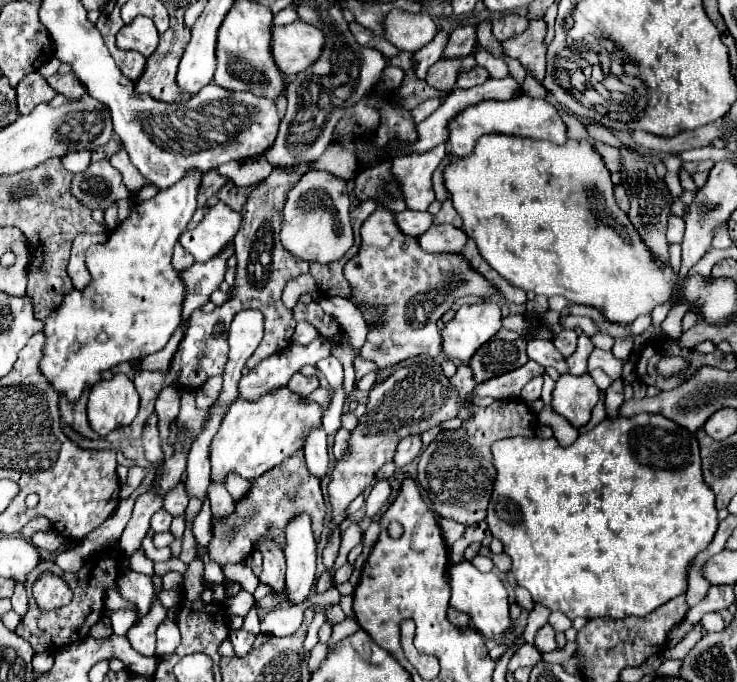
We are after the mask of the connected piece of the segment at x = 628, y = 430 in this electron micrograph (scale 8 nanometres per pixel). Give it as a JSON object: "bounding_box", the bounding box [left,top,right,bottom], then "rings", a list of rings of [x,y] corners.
{"bounding_box":[488,412,718,620],"rings":[[[642,412],[632,418],[614,418],[600,422],[594,430],[580,434],[574,444],[560,446],[556,438],[506,438],[492,444],[494,466],[496,466],[496,480],[494,492],[488,504],[488,528],[490,532],[502,540],[504,552],[512,558],[512,574],[520,586],[524,586],[532,594],[534,604],[546,606],[550,612],[562,612],[570,620],[582,616],[586,620],[594,618],[612,618],[622,620],[626,616],[648,616],[658,606],[666,604],[668,600],[686,592],[686,570],[690,560],[702,552],[714,538],[718,528],[718,514],[714,506],[714,492],[702,480],[700,470],[700,454],[698,454],[698,440],[686,428],[674,424],[672,420],[664,418],[662,414]]]}

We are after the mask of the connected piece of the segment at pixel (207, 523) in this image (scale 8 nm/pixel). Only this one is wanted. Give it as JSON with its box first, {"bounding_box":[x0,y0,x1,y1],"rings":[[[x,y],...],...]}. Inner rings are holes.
{"bounding_box":[193,498,212,547],"rings":[[[206,498],[203,502],[202,524],[195,524],[195,532],[193,532],[197,542],[204,547],[207,547],[212,538],[211,525],[211,509],[209,499]]]}

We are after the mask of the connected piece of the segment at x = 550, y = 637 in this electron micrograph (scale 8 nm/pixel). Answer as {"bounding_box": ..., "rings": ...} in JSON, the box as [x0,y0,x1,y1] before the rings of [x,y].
{"bounding_box":[534,624,556,652],"rings":[[[546,624],[544,628],[540,628],[536,632],[536,638],[534,638],[534,644],[538,650],[542,652],[552,652],[556,648],[556,642],[554,642],[554,630]]]}

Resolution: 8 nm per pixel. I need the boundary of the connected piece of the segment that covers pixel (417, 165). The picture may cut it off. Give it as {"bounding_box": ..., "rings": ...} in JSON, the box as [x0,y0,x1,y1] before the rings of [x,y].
{"bounding_box":[392,144,446,210],"rings":[[[440,144],[424,154],[392,158],[392,172],[402,186],[404,200],[410,210],[428,210],[428,206],[434,202],[434,190],[430,190],[432,174],[444,156],[446,146]]]}

